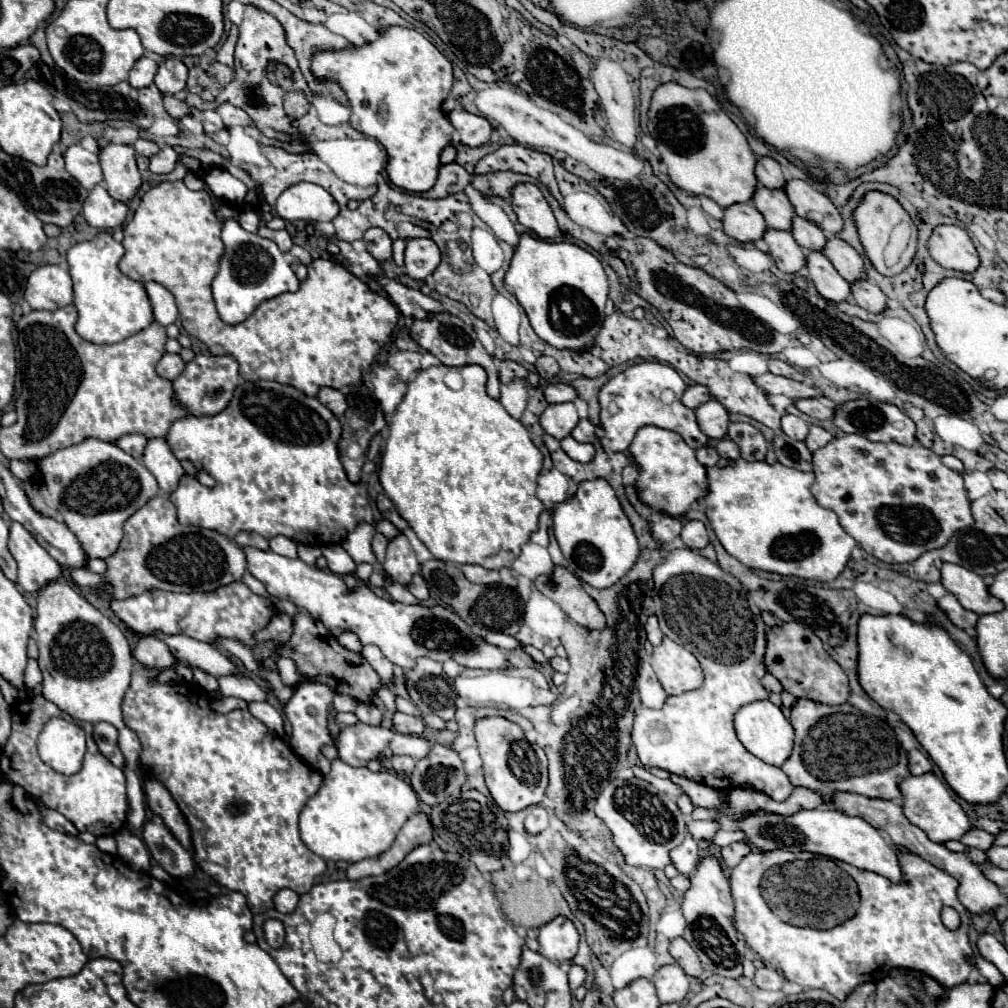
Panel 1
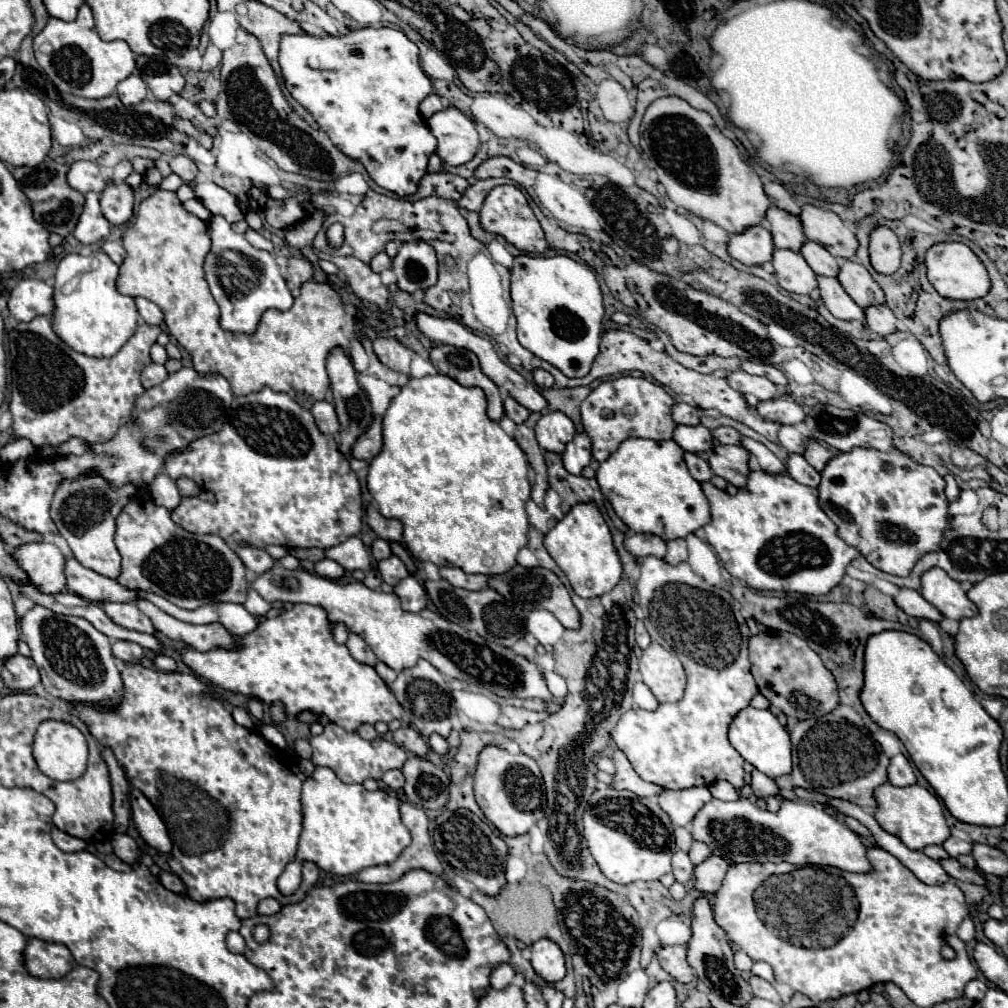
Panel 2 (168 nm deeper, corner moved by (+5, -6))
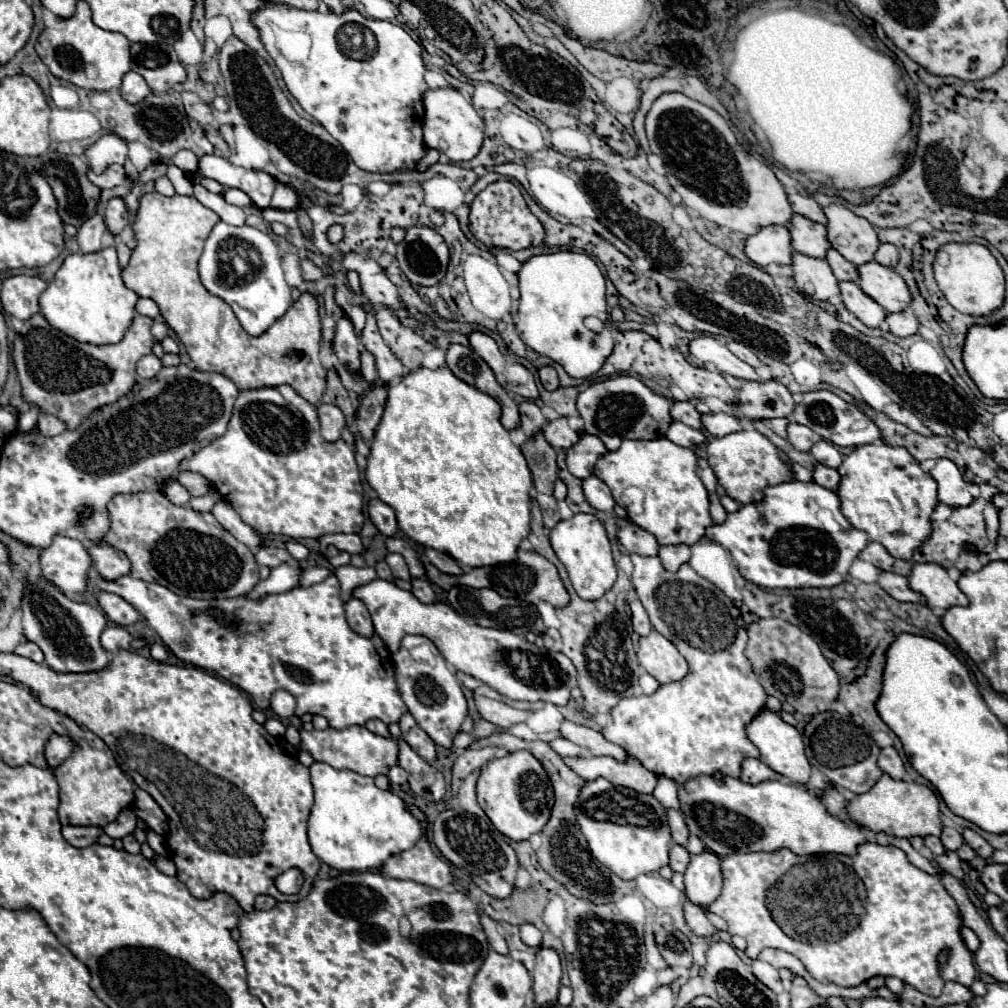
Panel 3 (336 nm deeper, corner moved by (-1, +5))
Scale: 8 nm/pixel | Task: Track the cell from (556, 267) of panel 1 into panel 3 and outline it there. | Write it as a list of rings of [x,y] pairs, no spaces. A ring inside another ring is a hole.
[[[551,252],[531,256],[519,270],[521,302],[515,318],[521,340],[535,352],[559,362],[573,378],[587,378],[595,374],[613,350],[613,336],[609,328],[599,334],[585,328],[585,316],[597,316],[607,324],[605,278],[591,256],[585,252]]]

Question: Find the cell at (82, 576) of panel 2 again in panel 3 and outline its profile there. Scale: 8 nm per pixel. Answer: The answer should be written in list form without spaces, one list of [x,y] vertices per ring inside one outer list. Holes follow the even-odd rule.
[[[91,574],[87,582],[89,582],[89,586],[97,588],[99,592],[105,590],[105,592],[113,592],[113,594],[119,594],[121,598],[125,598],[129,604],[133,604],[133,606],[141,612],[141,616],[143,616],[143,618],[149,622],[149,626],[161,636],[163,644],[165,644],[177,658],[181,658],[183,662],[193,664],[193,666],[197,666],[197,668],[201,668],[201,670],[209,670],[209,672],[213,672],[213,674],[225,678],[227,682],[239,686],[241,690],[245,690],[247,694],[251,694],[253,700],[255,700],[261,708],[269,708],[269,698],[271,698],[271,694],[273,694],[275,690],[281,690],[281,688],[283,688],[283,690],[289,690],[289,692],[295,696],[295,700],[297,700],[297,710],[295,710],[295,714],[297,714],[297,716],[303,716],[305,712],[321,714],[321,716],[325,716],[325,718],[329,720],[329,726],[331,726],[331,728],[337,728],[337,730],[347,728],[347,726],[353,726],[353,724],[363,726],[363,724],[365,724],[367,720],[371,720],[371,718],[379,718],[379,720],[383,720],[385,724],[391,724],[391,722],[397,722],[397,720],[401,718],[403,712],[407,712],[405,702],[401,700],[401,696],[399,696],[399,692],[397,692],[397,686],[395,686],[395,678],[393,678],[393,658],[391,658],[387,646],[385,646],[385,644],[381,642],[381,638],[377,638],[377,636],[373,636],[373,638],[363,638],[363,636],[355,634],[355,632],[349,628],[349,624],[347,624],[347,620],[345,620],[343,602],[341,602],[341,598],[339,598],[341,584],[339,584],[339,580],[337,580],[335,574],[329,574],[323,582],[313,584],[313,586],[309,586],[309,588],[293,588],[293,590],[289,590],[289,592],[285,592],[285,594],[267,596],[263,602],[255,602],[255,600],[249,600],[249,598],[245,598],[245,596],[227,598],[227,600],[195,600],[195,598],[187,598],[187,596],[177,596],[175,592],[171,592],[169,588],[165,588],[165,586],[161,586],[161,584],[137,580],[137,578],[131,578],[131,576],[121,576],[121,578],[117,578],[117,580],[105,580],[105,578],[97,576],[97,574]]]

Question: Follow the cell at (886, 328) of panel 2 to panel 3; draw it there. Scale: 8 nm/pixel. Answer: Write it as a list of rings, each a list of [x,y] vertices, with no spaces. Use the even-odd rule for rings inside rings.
[[[911,310],[887,314],[885,324],[887,324],[887,328],[895,336],[911,336],[911,334],[917,334],[917,326],[919,326],[919,322],[917,322],[917,318],[913,316]]]

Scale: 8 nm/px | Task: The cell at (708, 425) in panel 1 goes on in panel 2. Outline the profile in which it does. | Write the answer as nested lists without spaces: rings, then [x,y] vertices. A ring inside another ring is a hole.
[[[677,425],[671,439],[673,439],[683,451],[695,453],[695,455],[707,453],[707,451],[711,451],[711,447],[713,447],[713,435],[711,435],[711,431],[705,429],[703,425],[695,425],[695,427]]]

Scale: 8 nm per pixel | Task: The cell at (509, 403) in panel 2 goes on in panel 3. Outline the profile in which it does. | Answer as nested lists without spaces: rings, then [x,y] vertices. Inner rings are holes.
[[[523,400],[519,404],[519,414],[521,414],[521,428],[525,430],[527,436],[533,436],[537,430],[543,428],[543,424],[547,422],[539,410],[539,406],[531,400]]]

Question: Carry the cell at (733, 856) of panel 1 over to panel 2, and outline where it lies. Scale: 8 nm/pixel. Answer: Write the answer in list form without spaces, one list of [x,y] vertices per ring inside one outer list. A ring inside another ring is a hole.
[[[715,855],[707,857],[703,863],[695,865],[695,889],[703,895],[713,895],[721,887],[723,875],[727,873],[729,863],[725,859],[719,859]]]

